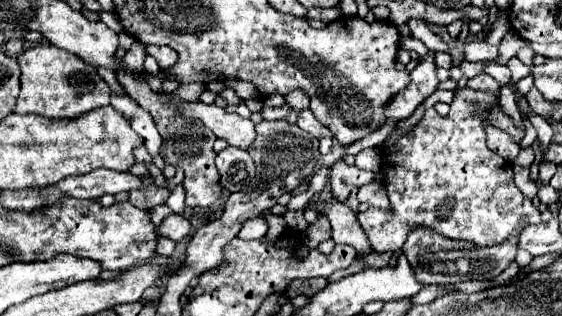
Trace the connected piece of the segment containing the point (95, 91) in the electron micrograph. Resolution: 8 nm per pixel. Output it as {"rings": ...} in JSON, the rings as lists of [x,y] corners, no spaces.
{"rings":[[[30,47],[18,57],[18,63],[22,69],[22,89],[18,95],[16,113],[38,113],[48,119],[76,119],[92,109],[110,105],[110,87],[96,73],[96,69],[60,47]]]}

